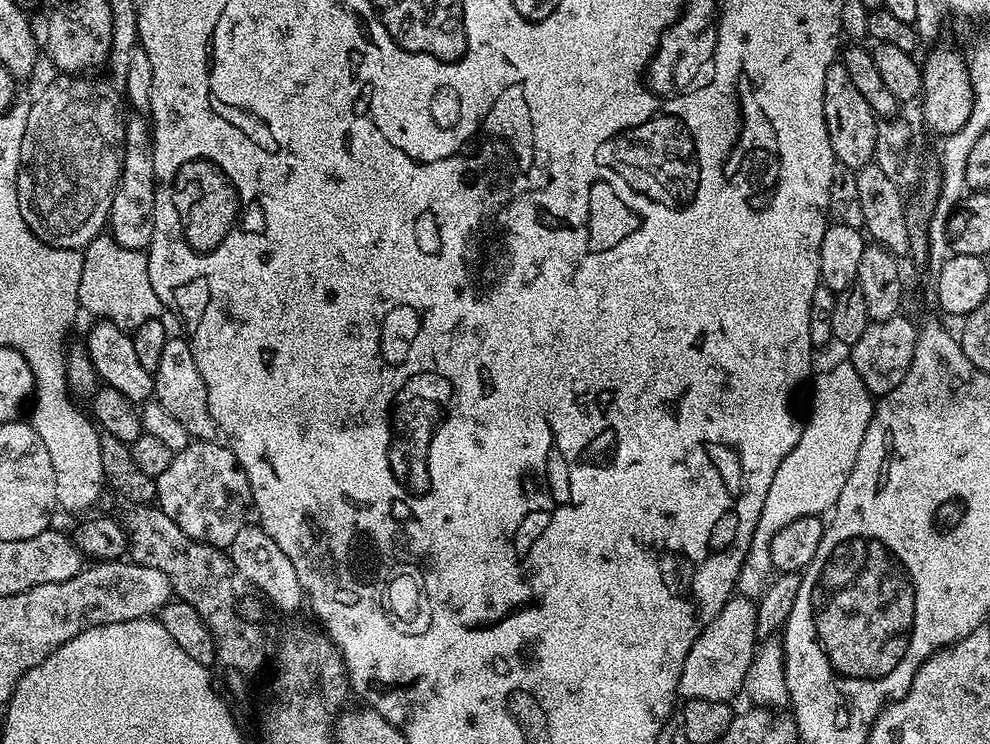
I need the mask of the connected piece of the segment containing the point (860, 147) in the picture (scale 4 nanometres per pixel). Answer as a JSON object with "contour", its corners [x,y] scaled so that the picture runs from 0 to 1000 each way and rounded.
{"contour":[[[845,83],[834,94],[834,116],[830,132],[832,163],[836,176],[836,190],[843,219],[848,226],[868,228],[882,219],[883,185],[887,157],[879,148],[879,137],[871,132],[871,126],[863,117],[863,110],[852,83]]]}

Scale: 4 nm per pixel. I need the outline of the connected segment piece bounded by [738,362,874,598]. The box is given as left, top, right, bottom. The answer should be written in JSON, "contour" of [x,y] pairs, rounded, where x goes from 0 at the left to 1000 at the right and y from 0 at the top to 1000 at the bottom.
{"contour":[[[860,487],[834,496],[821,513],[820,555],[816,570],[814,565],[809,574],[802,605],[794,610],[786,626],[786,637],[782,637],[782,648],[778,648],[778,659],[774,659],[766,704],[756,730],[756,750],[747,767],[746,800],[764,804],[772,796],[778,780],[776,769],[781,767],[778,728],[790,707],[802,702],[802,696],[828,694],[843,684],[846,664],[851,664],[851,653],[855,653],[855,642],[859,642],[859,632],[867,616],[875,573],[879,573],[882,547],[883,534],[871,508],[867,508],[867,497],[863,497]]]}

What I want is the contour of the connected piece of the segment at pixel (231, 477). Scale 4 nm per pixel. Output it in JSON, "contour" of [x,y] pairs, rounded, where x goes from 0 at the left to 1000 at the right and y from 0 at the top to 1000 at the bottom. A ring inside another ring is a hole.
{"contour":[[[203,591],[191,594],[188,605],[177,609],[172,626],[168,626],[168,632],[164,632],[164,637],[158,641],[158,672],[161,687],[174,698],[192,723],[211,731],[213,737],[230,739],[233,738],[240,712],[244,712],[252,698],[255,656],[233,602],[222,594]]]}

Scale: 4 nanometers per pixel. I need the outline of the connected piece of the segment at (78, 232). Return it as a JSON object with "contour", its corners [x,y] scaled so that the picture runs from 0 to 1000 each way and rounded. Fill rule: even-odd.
{"contour":[[[61,99],[58,101],[58,108],[54,113],[48,113],[44,118],[44,125],[37,132],[36,136],[31,136],[30,144],[28,147],[28,157],[26,159],[26,180],[22,185],[22,196],[20,198],[20,222],[18,223],[18,239],[16,241],[16,254],[18,255],[18,274],[22,282],[22,293],[25,294],[26,304],[41,323],[41,325],[51,329],[52,332],[61,332],[61,333],[71,333],[71,335],[88,335],[89,329],[97,321],[98,317],[102,316],[106,310],[107,302],[110,300],[112,288],[113,288],[113,267],[117,259],[118,253],[121,251],[123,246],[123,238],[121,238],[121,230],[125,226],[125,210],[121,206],[121,198],[125,194],[125,151],[127,152],[127,134],[123,128],[122,120],[117,118],[113,113],[104,113],[101,108],[89,108],[88,101],[85,99]]]}

